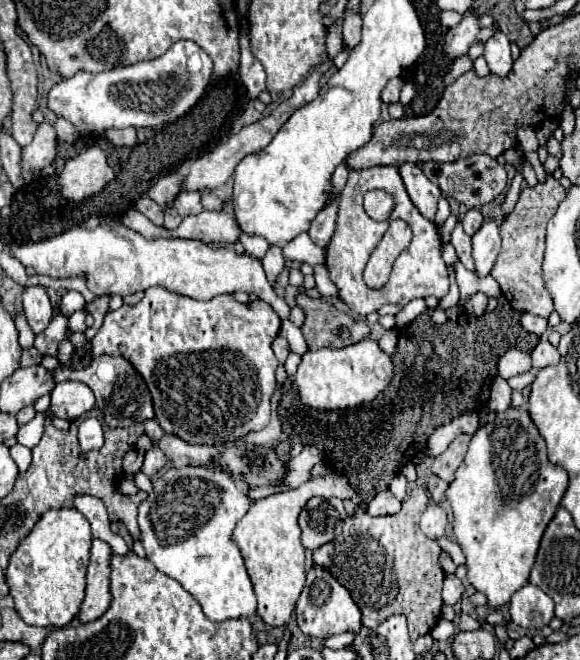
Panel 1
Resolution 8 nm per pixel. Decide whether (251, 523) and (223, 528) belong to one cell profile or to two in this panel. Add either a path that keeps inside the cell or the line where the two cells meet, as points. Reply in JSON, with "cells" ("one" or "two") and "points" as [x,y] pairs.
{"cells":"two","points":[[252,502],[249,511],[236,524],[233,531],[233,541],[237,543],[243,554],[247,573],[257,596],[257,603]]}

